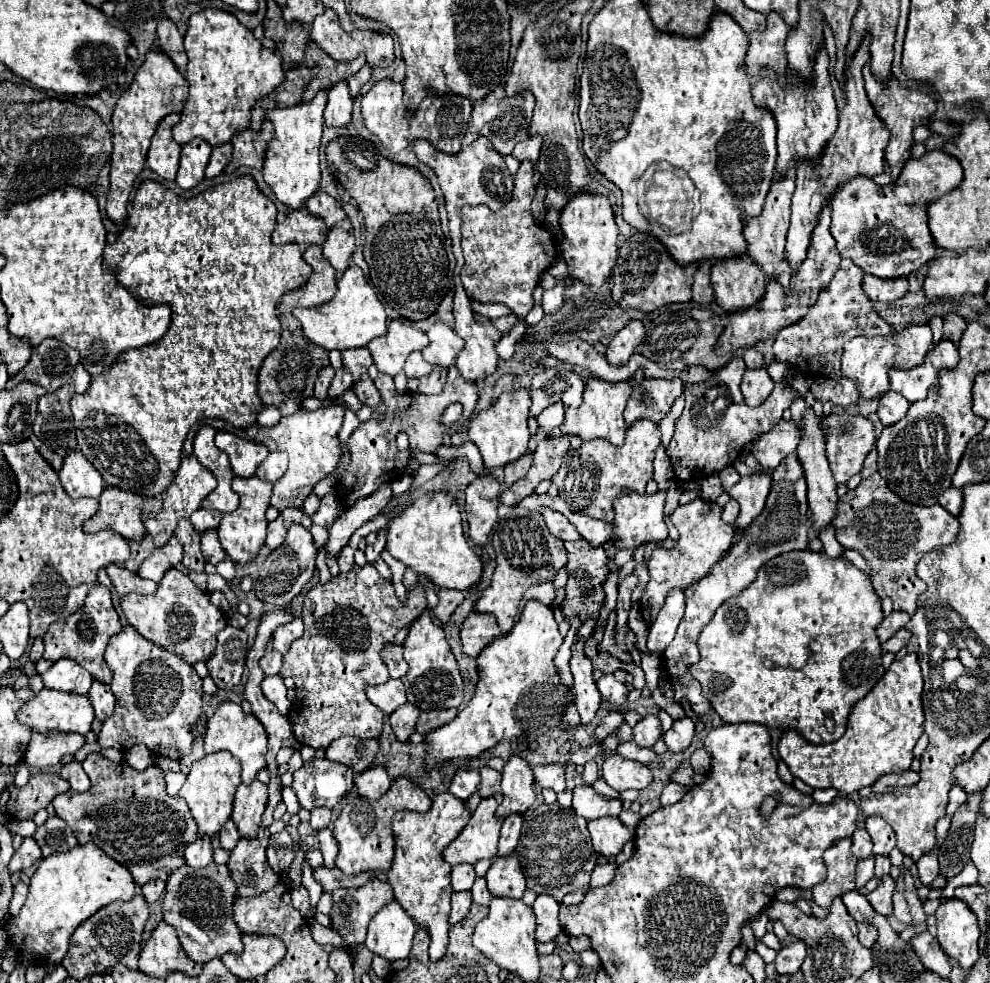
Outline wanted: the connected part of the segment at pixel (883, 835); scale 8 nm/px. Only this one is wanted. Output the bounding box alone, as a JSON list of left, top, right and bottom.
[865,817,895,855]

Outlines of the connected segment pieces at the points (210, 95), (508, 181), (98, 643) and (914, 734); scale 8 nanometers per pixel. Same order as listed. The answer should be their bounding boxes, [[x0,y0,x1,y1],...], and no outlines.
[[173,7,285,145],[413,137,513,273],[43,583,121,683],[779,655,923,795]]

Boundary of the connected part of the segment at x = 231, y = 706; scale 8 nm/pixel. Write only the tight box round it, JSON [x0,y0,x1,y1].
[205,701,267,783]

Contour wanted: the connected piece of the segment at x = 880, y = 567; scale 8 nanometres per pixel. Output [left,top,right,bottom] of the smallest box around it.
[833,473,959,613]

